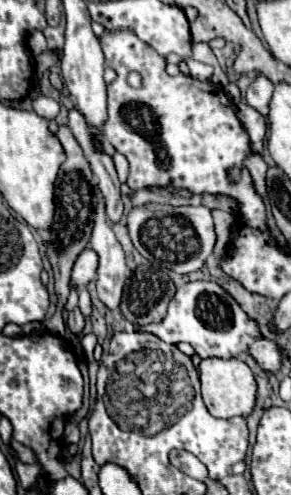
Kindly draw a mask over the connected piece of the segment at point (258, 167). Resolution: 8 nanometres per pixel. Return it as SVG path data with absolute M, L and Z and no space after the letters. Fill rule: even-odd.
M251 152L251 158L245 162L245 167L249 168L249 172L251 172L251 176L253 176L253 182L255 182L255 190L257 190L257 194L259 194L261 198L265 198L265 196L267 196L267 186L265 186L267 164L265 164L265 160L263 160L259 154Z

